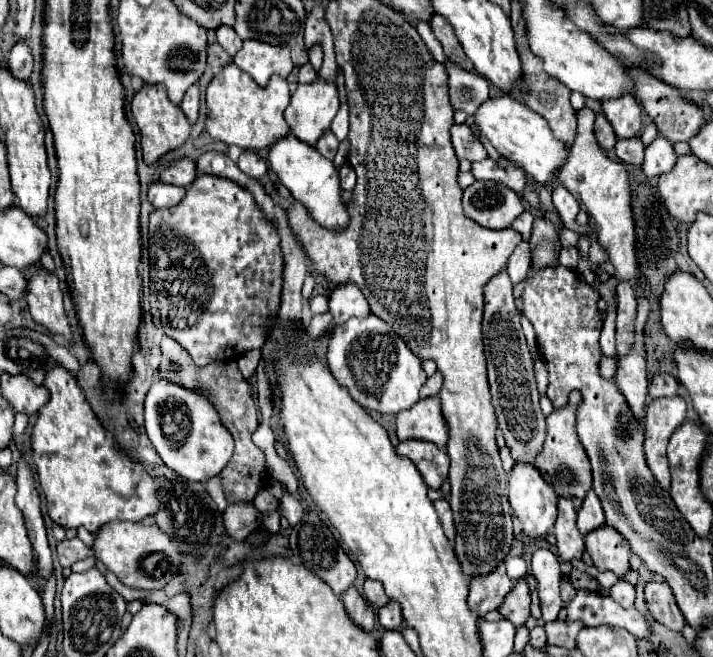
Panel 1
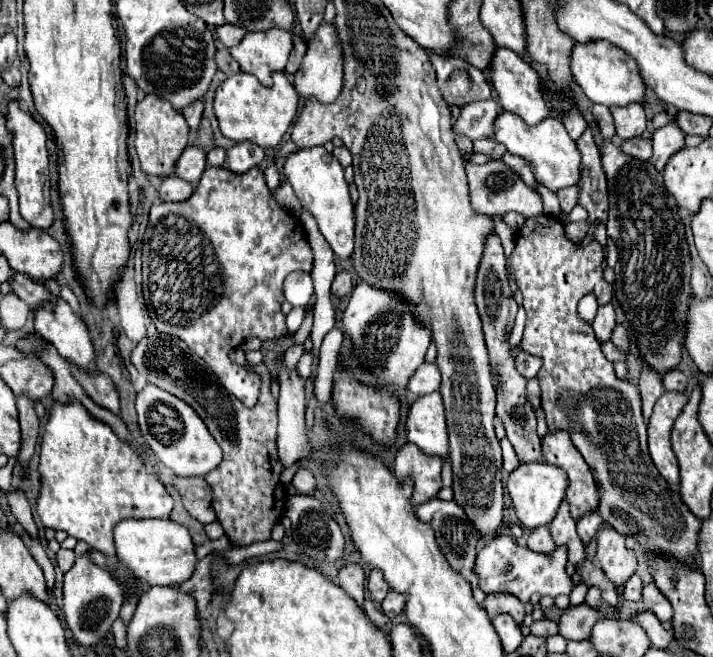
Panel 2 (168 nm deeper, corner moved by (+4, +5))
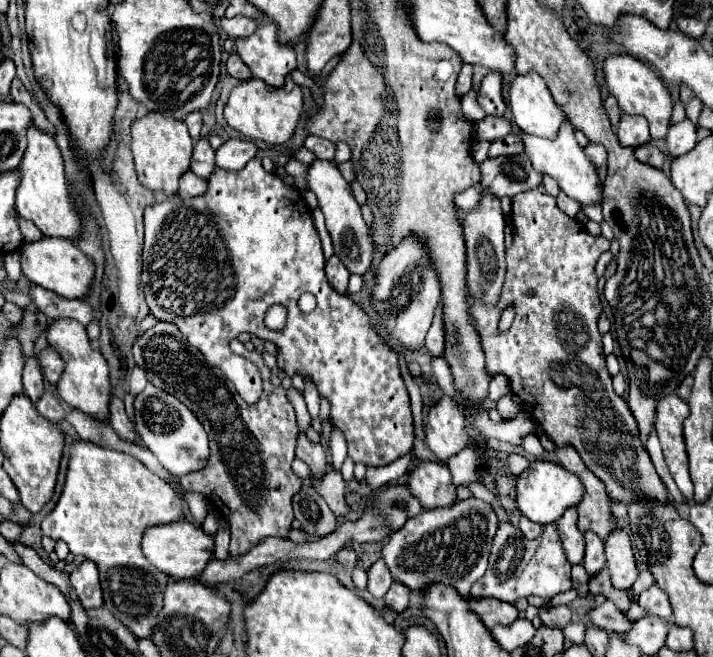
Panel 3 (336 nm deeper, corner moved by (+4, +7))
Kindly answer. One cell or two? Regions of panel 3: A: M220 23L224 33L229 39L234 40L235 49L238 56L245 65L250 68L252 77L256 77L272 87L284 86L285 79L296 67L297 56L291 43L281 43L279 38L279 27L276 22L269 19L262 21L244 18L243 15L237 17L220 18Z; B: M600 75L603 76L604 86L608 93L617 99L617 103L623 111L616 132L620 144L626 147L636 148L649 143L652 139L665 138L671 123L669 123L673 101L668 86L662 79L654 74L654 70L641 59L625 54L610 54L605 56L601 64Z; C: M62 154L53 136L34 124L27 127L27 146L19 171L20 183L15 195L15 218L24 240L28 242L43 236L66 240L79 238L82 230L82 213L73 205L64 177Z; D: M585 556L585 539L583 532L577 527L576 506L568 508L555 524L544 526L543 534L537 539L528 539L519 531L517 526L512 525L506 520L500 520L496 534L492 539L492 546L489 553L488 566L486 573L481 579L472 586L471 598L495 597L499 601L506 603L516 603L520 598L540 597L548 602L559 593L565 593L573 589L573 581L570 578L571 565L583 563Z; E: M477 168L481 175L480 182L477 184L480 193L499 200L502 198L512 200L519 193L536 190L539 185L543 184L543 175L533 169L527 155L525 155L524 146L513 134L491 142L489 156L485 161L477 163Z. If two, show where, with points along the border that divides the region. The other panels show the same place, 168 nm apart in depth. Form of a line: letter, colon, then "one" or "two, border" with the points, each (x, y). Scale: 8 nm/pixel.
A: two, border (259, 21), (257, 27), (249, 35), (239, 36), (234, 41)
B: two, border (623, 113), (641, 114), (648, 123), (648, 132), (651, 137)
C: two, border (16, 213), (28, 219), (43, 235)
D: two, border (556, 524), (556, 530), (565, 557), (571, 564)
E: two, border (524, 152), (520, 154), (488, 156)

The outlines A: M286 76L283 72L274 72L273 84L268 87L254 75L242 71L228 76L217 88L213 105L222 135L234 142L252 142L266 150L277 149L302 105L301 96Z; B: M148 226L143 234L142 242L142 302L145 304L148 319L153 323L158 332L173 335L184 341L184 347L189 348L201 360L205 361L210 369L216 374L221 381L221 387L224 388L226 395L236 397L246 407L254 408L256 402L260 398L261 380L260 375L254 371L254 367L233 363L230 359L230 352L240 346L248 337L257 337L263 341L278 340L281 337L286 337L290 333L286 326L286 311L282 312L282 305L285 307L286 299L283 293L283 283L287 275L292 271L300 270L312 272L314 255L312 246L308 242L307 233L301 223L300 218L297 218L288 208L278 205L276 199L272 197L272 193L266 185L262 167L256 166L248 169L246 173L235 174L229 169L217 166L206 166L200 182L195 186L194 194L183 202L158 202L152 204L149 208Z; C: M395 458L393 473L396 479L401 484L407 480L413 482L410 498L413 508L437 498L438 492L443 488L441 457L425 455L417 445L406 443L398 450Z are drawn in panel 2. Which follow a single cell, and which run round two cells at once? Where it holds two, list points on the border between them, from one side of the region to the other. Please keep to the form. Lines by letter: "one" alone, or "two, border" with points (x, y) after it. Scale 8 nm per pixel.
A: one
B: one
C: one

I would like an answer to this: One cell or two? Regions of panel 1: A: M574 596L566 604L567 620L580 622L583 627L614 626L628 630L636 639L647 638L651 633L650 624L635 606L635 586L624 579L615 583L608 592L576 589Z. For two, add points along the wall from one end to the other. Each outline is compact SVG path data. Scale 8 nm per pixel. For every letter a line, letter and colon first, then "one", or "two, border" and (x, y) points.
A: two, border (608, 592), (615, 601), (624, 607), (633, 607)

